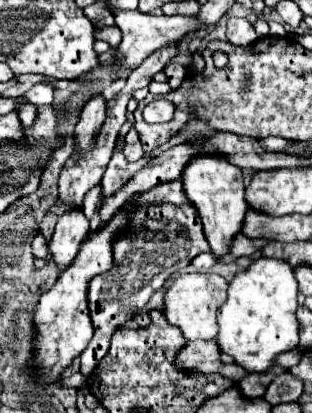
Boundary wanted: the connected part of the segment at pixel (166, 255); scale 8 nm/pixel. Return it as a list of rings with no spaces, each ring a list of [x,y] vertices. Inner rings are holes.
[[[167,181],[141,193],[127,207],[129,219],[123,239],[113,245],[115,263],[109,271],[97,275],[89,281],[89,315],[93,321],[93,339],[85,353],[81,353],[81,373],[91,375],[95,365],[107,355],[111,335],[115,329],[123,327],[135,313],[139,313],[149,297],[163,287],[163,283],[187,267],[199,253],[209,251],[207,239],[201,229],[201,219],[195,205],[189,201],[183,189],[183,181]],[[139,245],[139,247],[137,247]],[[143,245],[143,247],[141,247]]]

